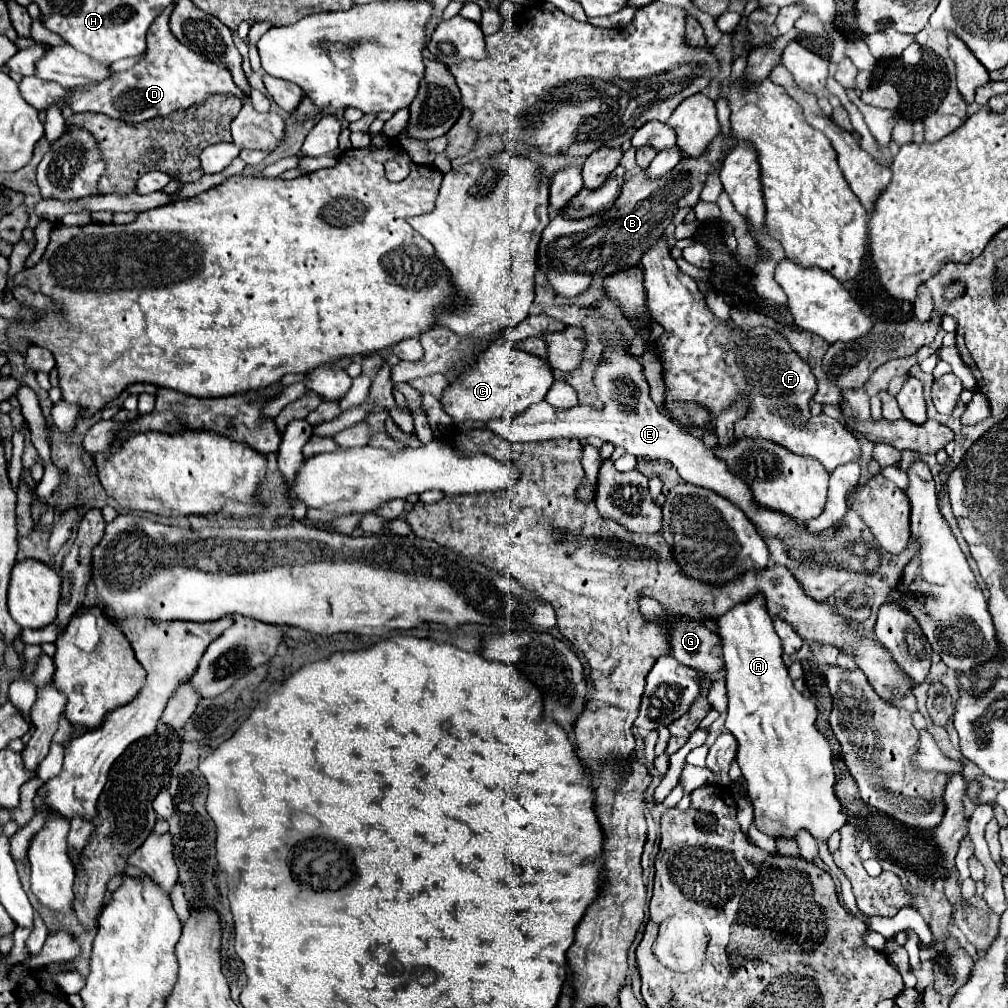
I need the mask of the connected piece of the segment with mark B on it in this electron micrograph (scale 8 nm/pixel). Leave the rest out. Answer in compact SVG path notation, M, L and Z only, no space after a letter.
M722 135L712 141L706 155L680 161L674 169L680 177L672 175L672 181L668 181L668 177L662 177L662 181L646 181L646 175L638 173L622 185L622 193L610 209L584 219L556 215L544 229L538 247L538 269L546 273L554 291L564 297L576 297L586 291L594 279L606 279L618 271L642 267L642 255L662 239L672 215L680 207L696 205L702 181L706 181L708 171L716 167L714 163L718 163L720 153Z

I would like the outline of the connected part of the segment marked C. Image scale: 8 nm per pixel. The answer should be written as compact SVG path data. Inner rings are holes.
M494 341L478 355L476 363L468 369L468 373L464 373L458 381L454 381L446 387L446 391L442 395L442 405L444 405L444 411L454 419L454 423L488 421L488 419L514 419L518 413L526 411L528 405L540 403L546 397L552 383L554 383L554 373L552 373L552 367L548 365L546 359L536 357L526 351L518 351L512 345L506 345L502 341Z

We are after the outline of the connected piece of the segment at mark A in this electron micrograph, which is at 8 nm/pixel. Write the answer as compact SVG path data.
M756 593L750 601L734 605L728 613L716 619L718 637L724 657L726 689L728 689L728 717L726 729L738 741L736 761L742 769L744 785L754 805L754 821L760 831L778 837L796 837L800 827L808 829L816 839L828 839L846 823L842 805L834 793L834 767L832 749L824 735L816 729L818 709L812 701L804 699L800 691L792 685L788 669L782 661L782 641L774 631L772 615L766 609L766 599Z

